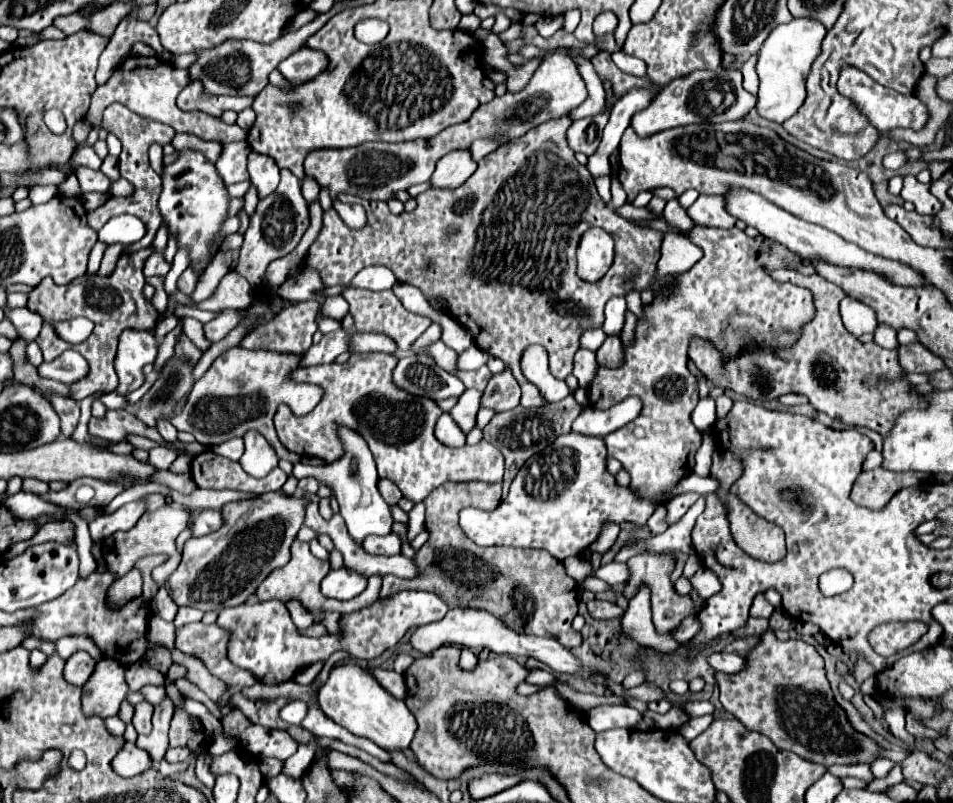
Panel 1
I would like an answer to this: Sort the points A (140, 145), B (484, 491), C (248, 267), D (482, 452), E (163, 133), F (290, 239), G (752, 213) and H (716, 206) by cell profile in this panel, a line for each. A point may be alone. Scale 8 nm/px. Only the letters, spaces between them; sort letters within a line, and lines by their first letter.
A E
B
C F
D
G
H

